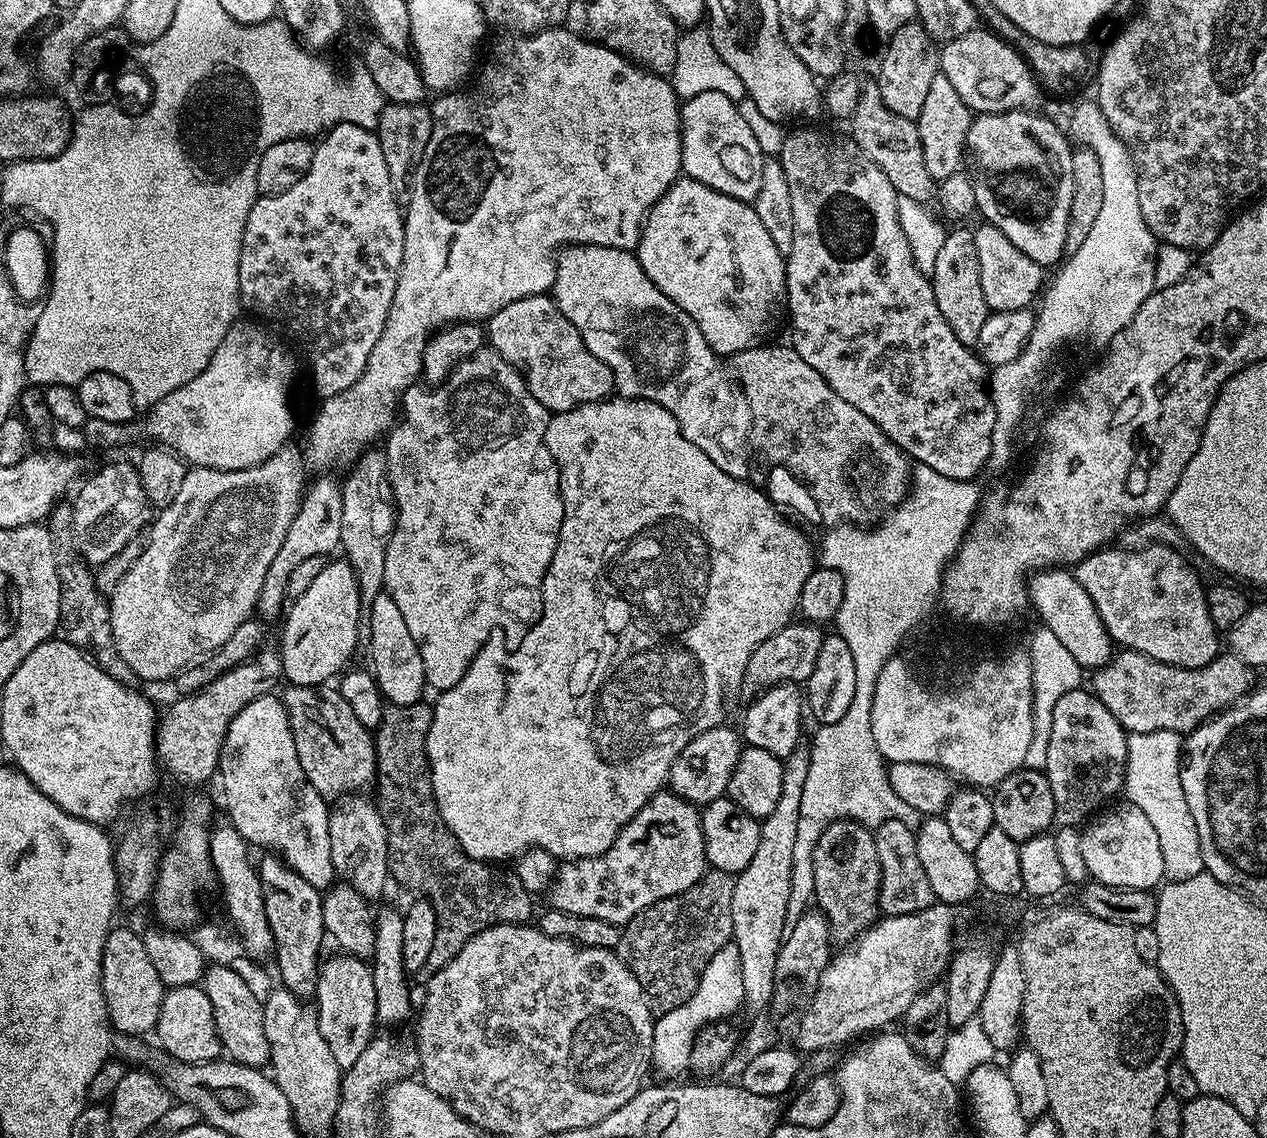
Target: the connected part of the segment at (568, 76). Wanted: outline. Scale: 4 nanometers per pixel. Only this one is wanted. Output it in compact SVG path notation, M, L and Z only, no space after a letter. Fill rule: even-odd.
M561 26L531 34L509 35L504 38L508 40L498 41L493 46L488 61L484 65L479 65L480 77L477 78L476 84L469 83L463 90L449 90L437 95L436 101L431 101L430 142L426 142L422 162L418 162L410 203L404 212L404 249L398 286L394 290L394 302L390 302L386 326L382 326L382 334L378 342L374 342L374 350L370 350L370 358L366 362L366 368L362 370L362 376L340 394L323 397L321 404L324 405L317 410L316 417L308 428L308 437L304 440L304 448L302 447L302 460L311 471L313 468L313 473L322 474L327 470L336 470L332 468L338 467L339 464L351 465L361 452L375 445L376 439L380 435L381 439L393 427L405 390L421 379L422 354L434 332L447 328L449 324L486 322L494 314L498 314L502 306L510 306L510 302L518 302L518 298L545 295L556 281L556 258L565 245L593 244L635 249L636 243L640 240L640 232L644 229L644 219L648 216L648 211L658 202L658 198L662 198L662 194L666 194L666 190L675 180L681 179L681 101L673 91L671 83L665 77L637 66L613 48L607 48L604 44L583 35L575 36L566 29L567 27Z

